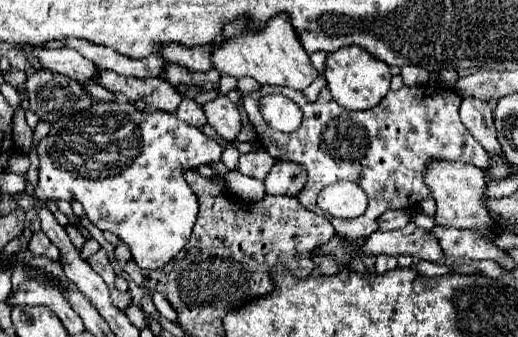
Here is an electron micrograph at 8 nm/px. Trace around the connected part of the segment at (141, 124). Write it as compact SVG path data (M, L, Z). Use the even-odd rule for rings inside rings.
M127 101L95 103L87 111L61 117L51 125L51 133L37 145L39 185L35 189L35 199L81 201L89 221L101 231L111 231L121 237L141 269L159 269L185 247L197 219L197 197L183 181L183 169L219 161L221 151L217 141L207 139L197 127L179 121L173 113L141 113Z

